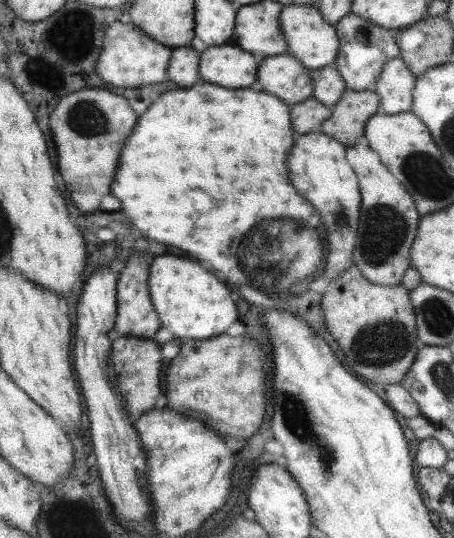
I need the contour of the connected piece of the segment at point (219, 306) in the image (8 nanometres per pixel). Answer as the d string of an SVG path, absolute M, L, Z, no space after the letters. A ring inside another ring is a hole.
M158 256L148 268L148 292L154 312L160 321L159 328L166 328L176 338L186 336L192 340L206 340L222 334L236 318L236 306L224 290L224 284L196 262L180 260L174 256Z

